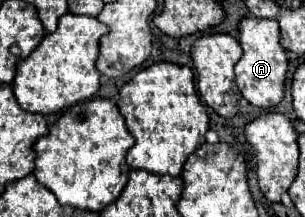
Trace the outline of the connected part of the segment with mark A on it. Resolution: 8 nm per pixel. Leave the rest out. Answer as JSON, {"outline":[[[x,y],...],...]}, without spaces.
{"outline":[[[244,17],[238,25],[238,41],[242,45],[242,57],[234,67],[236,73],[236,85],[242,93],[242,97],[256,105],[256,107],[274,107],[282,101],[282,87],[286,79],[288,59],[284,55],[284,49],[278,41],[280,29],[278,23],[272,19],[258,19],[258,17]]]}

